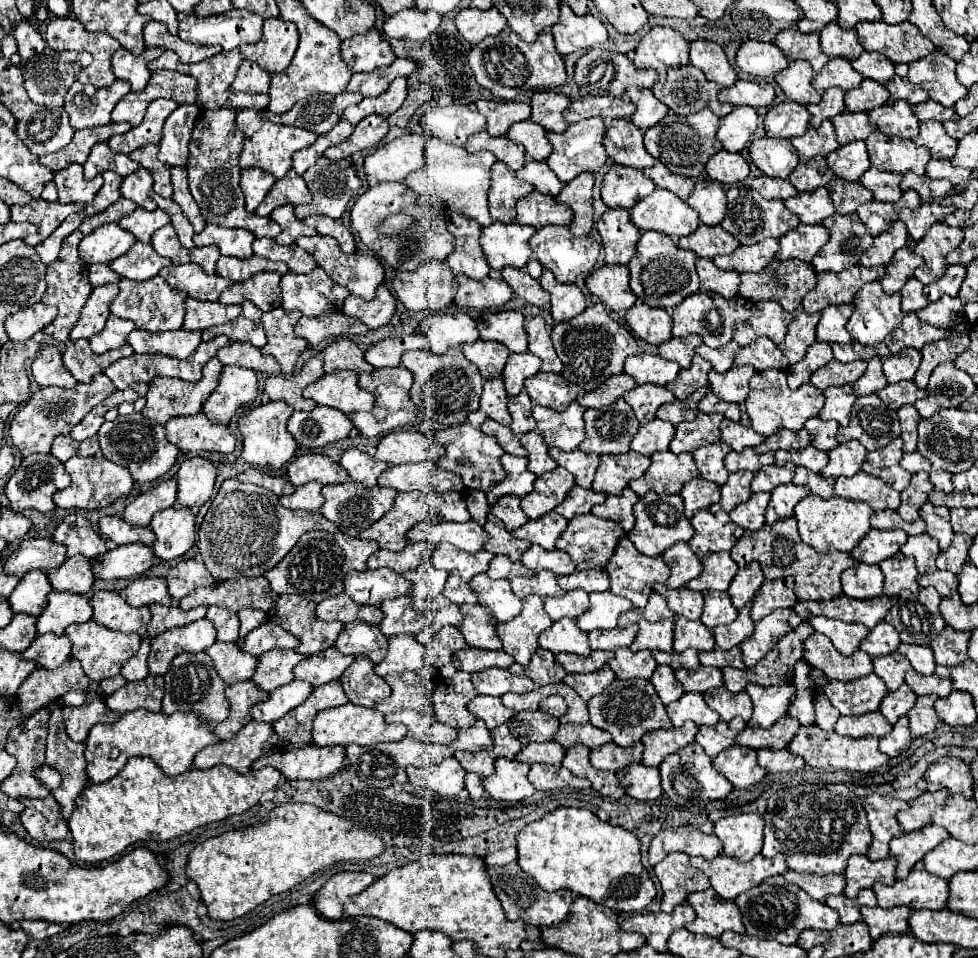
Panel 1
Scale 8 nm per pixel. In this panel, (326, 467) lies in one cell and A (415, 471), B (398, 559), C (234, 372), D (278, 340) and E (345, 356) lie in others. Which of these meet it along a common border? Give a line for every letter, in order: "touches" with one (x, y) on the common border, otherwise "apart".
A: apart
B: apart
C: apart
D: apart
E: apart

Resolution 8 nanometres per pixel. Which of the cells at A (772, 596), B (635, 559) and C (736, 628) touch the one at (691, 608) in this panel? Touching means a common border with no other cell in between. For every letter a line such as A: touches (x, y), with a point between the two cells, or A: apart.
A: apart
B: touches (657, 582)
C: apart

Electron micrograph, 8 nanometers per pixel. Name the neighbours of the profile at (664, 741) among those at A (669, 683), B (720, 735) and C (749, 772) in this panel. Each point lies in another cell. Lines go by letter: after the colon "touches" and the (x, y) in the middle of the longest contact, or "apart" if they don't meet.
A: apart
B: touches (696, 734)
C: apart

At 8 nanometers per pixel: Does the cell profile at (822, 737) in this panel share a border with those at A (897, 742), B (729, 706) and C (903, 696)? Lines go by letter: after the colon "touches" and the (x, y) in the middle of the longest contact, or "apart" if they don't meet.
A: touches (882, 751)
B: apart
C: apart

